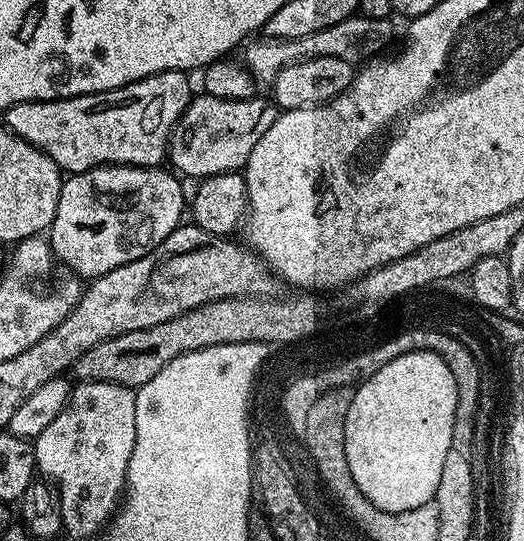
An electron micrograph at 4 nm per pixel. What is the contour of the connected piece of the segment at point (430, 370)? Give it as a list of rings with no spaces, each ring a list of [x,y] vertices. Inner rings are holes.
[[[414,351],[406,355],[398,355],[398,359],[386,363],[386,367],[382,367],[378,371],[367,374],[361,381],[364,382],[354,389],[352,402],[348,404],[346,413],[346,456],[356,457],[356,481],[364,484],[364,489],[372,489],[372,493],[376,493],[376,497],[380,497],[380,505],[404,505],[406,497],[408,497],[408,505],[412,505],[412,499],[418,503],[420,497],[424,497],[428,493],[428,489],[432,489],[436,485],[436,465],[442,464],[442,457],[451,451],[456,412],[460,409],[460,388],[454,371],[448,366],[447,359],[442,355],[430,351]]]

